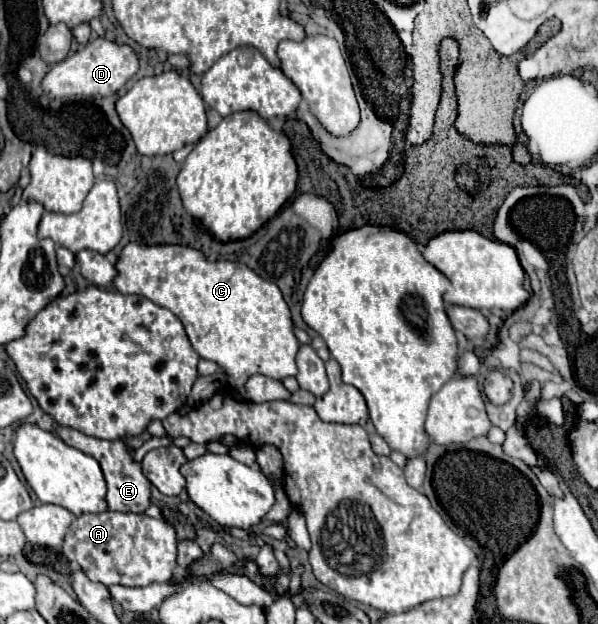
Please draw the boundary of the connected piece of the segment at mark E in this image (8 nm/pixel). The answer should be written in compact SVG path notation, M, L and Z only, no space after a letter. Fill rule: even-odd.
M61 428L59 430L59 436L63 442L67 442L69 446L93 456L103 474L105 474L105 480L107 480L107 508L109 510L115 510L115 512L145 512L145 508L149 506L149 486L151 482L143 476L141 472L141 466L137 462L133 462L127 446L123 440L101 440L101 438L93 438L93 436L87 436L83 432L77 432L77 430L71 430L71 428Z

